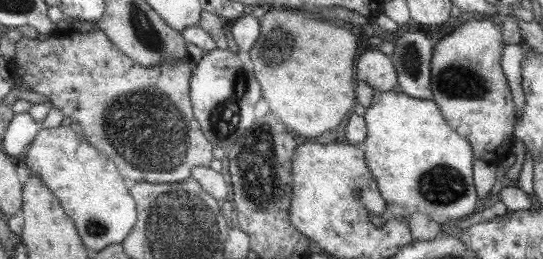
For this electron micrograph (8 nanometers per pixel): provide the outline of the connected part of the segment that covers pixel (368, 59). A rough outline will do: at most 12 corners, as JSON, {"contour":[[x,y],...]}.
{"contour":[[384,53],[358,57],[357,76],[376,91],[394,91],[396,67]]}

